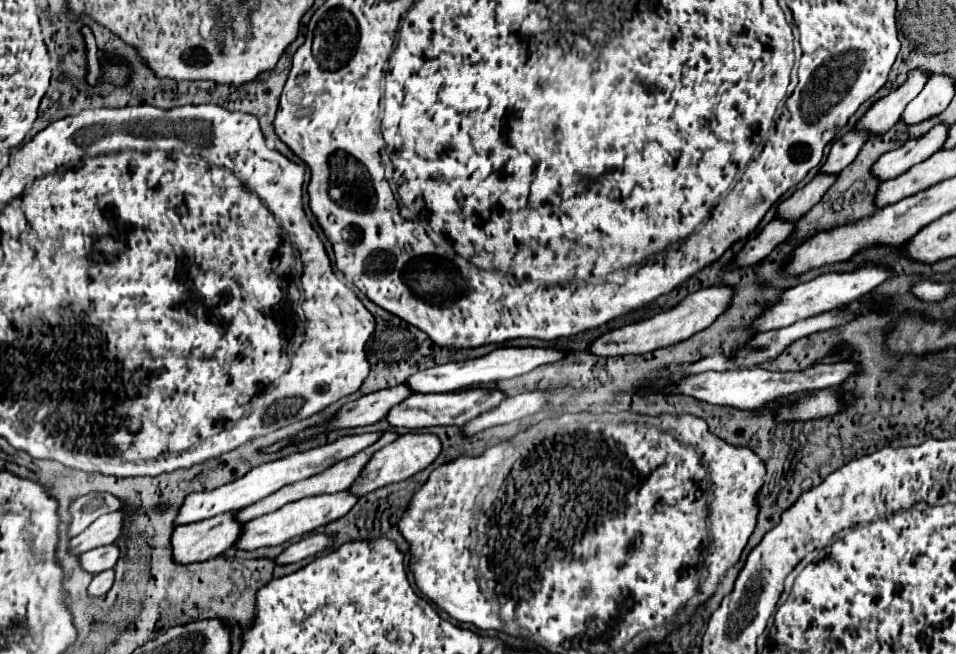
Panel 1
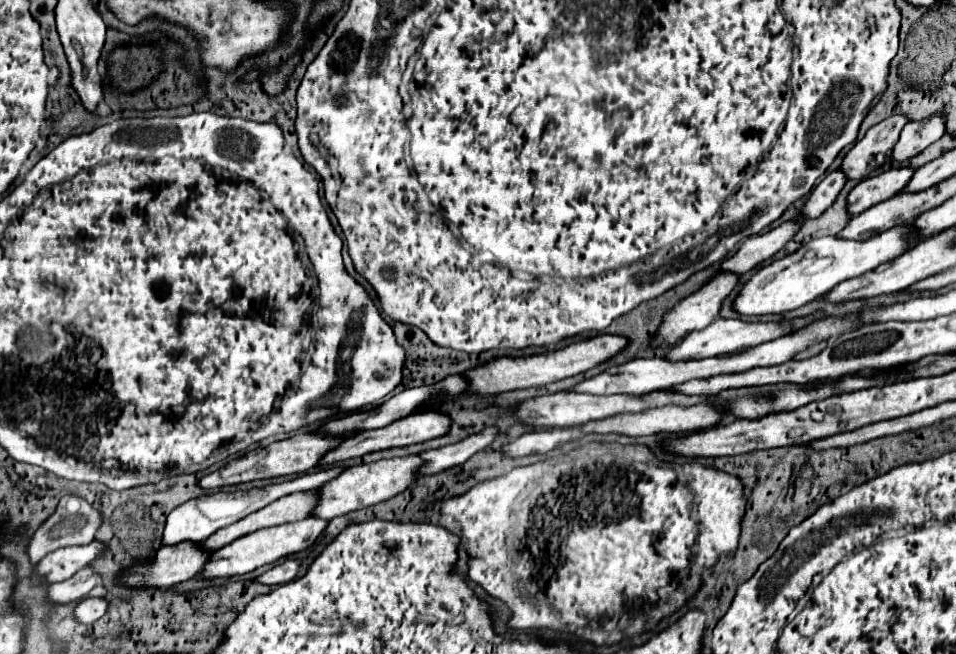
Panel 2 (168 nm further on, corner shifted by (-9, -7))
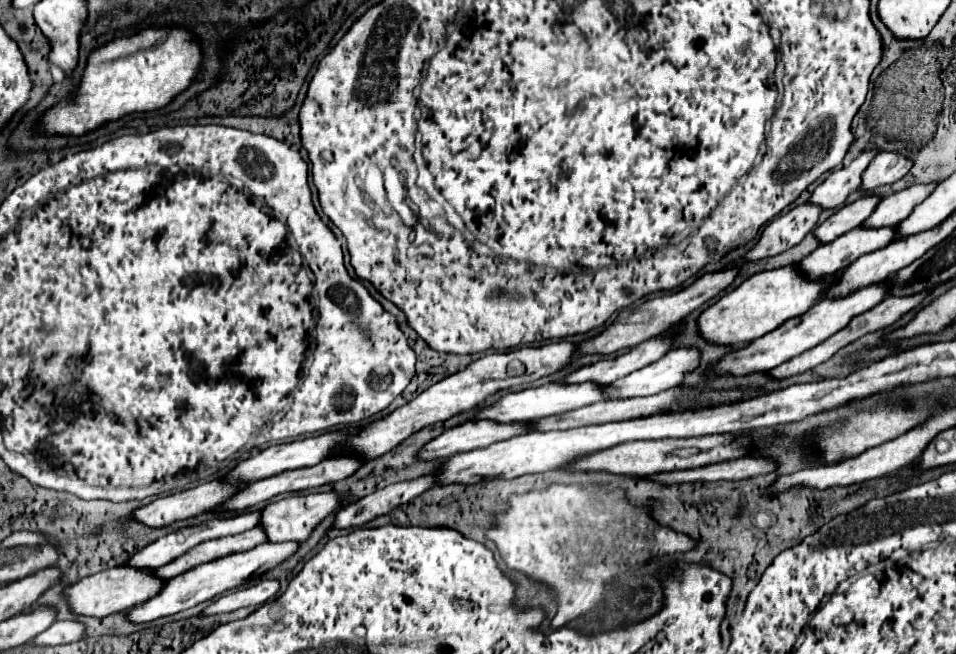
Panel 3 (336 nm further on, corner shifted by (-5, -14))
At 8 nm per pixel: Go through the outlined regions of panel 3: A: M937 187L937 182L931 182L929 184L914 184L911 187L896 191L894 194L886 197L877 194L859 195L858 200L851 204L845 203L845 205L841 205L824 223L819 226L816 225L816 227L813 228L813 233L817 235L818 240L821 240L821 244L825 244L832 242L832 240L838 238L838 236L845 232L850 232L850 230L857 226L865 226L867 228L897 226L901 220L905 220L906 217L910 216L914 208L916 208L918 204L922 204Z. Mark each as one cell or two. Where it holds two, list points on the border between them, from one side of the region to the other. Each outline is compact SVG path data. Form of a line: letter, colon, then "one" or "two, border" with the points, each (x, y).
A: two, border (883, 197), (872, 211), (861, 225)

